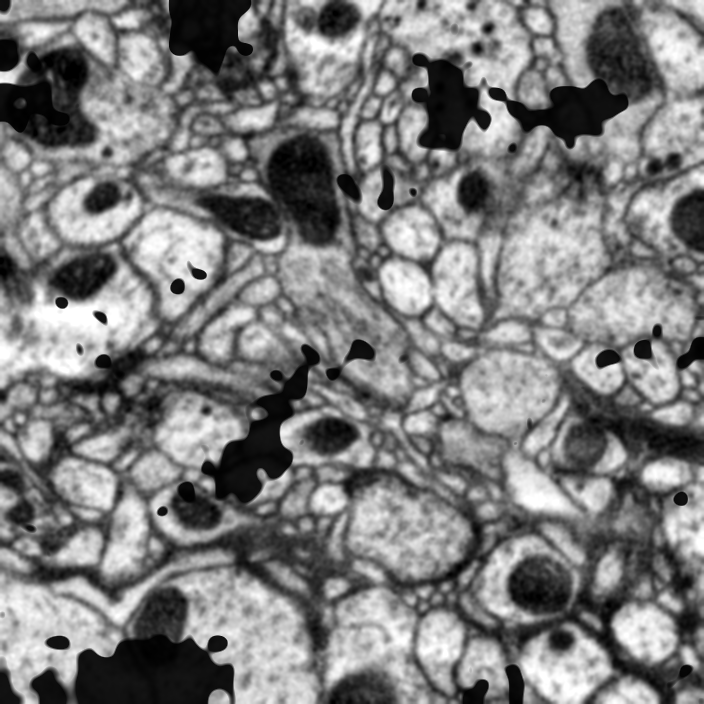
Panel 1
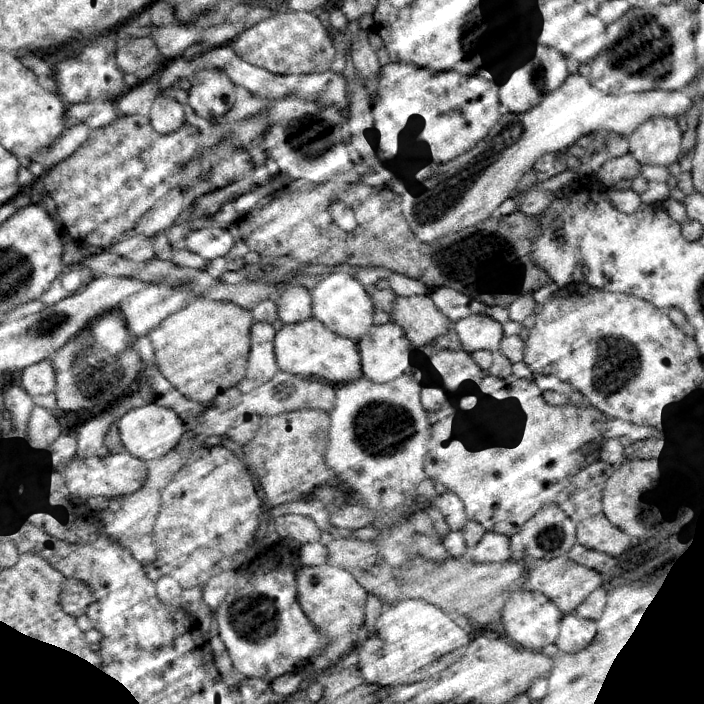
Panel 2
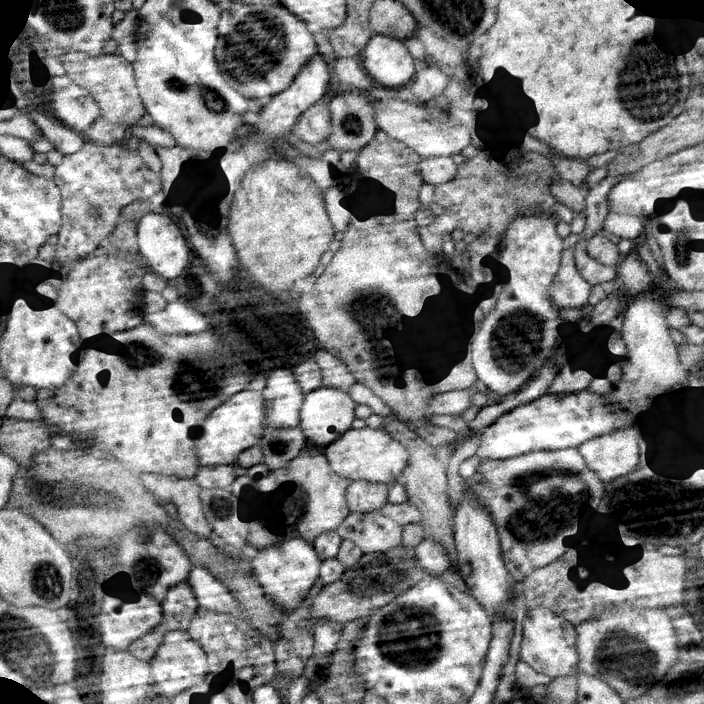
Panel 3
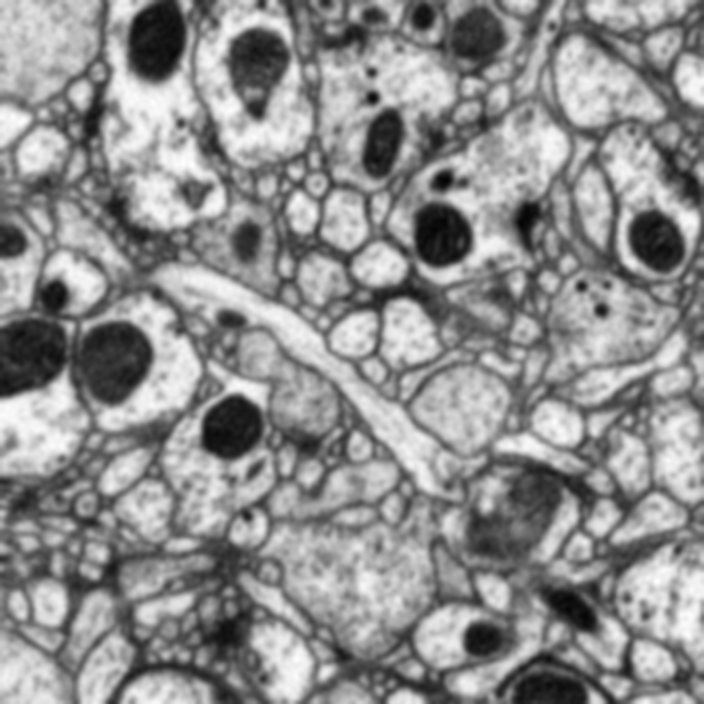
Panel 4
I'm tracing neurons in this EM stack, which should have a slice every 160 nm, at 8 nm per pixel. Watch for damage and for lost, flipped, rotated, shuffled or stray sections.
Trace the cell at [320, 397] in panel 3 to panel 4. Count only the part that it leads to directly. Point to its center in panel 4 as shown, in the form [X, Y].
[355, 337]

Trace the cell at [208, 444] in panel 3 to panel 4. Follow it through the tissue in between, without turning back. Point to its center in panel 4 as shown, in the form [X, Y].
[409, 343]

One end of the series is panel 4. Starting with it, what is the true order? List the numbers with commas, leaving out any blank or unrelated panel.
4, 2, 1, 3

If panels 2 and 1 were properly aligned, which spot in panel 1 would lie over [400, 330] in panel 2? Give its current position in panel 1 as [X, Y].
[396, 229]

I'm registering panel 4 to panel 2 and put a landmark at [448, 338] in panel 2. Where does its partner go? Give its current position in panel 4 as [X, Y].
[321, 230]

